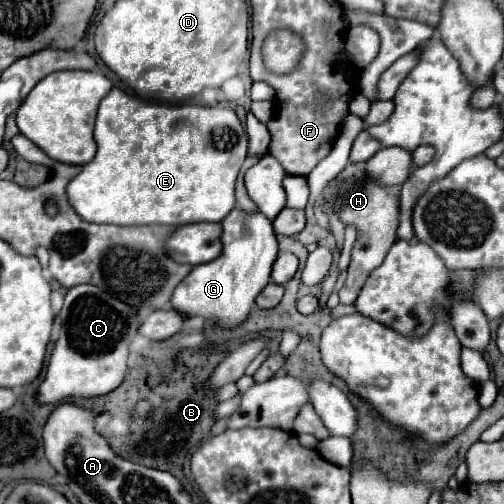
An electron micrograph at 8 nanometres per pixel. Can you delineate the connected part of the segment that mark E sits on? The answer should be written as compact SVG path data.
M113 87L99 103L95 141L97 155L83 165L81 173L67 187L71 205L85 221L113 225L187 225L221 221L235 207L235 183L247 157L249 137L229 107L151 103Z

